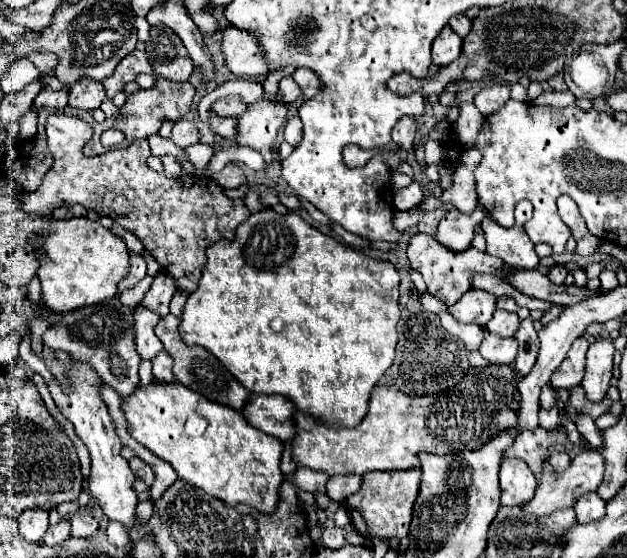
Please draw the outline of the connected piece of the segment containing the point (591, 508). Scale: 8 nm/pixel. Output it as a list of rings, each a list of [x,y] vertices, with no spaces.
[[[590,492],[590,494],[582,496],[576,502],[574,510],[576,510],[576,520],[580,524],[584,524],[584,522],[596,522],[596,520],[600,520],[606,514],[606,500],[598,498],[596,492]]]

